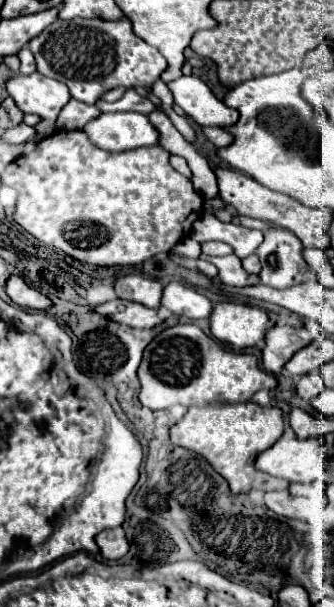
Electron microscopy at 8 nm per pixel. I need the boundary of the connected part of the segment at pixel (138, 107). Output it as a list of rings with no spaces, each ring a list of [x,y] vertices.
[[[127,89],[119,101],[115,101],[115,103],[99,101],[97,107],[101,111],[137,111],[137,113],[149,115],[155,109],[155,105],[151,105],[149,101],[143,101],[143,105],[141,105],[141,99],[147,99],[147,97],[141,97],[135,89]]]

